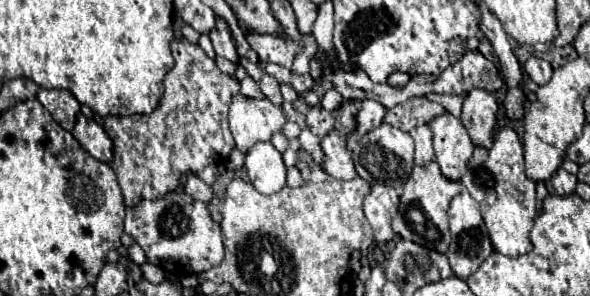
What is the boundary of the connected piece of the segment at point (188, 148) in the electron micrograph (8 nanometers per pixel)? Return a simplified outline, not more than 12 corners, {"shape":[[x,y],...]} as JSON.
{"shape":[[185,38],[108,163],[124,203],[224,157],[240,81]]}

